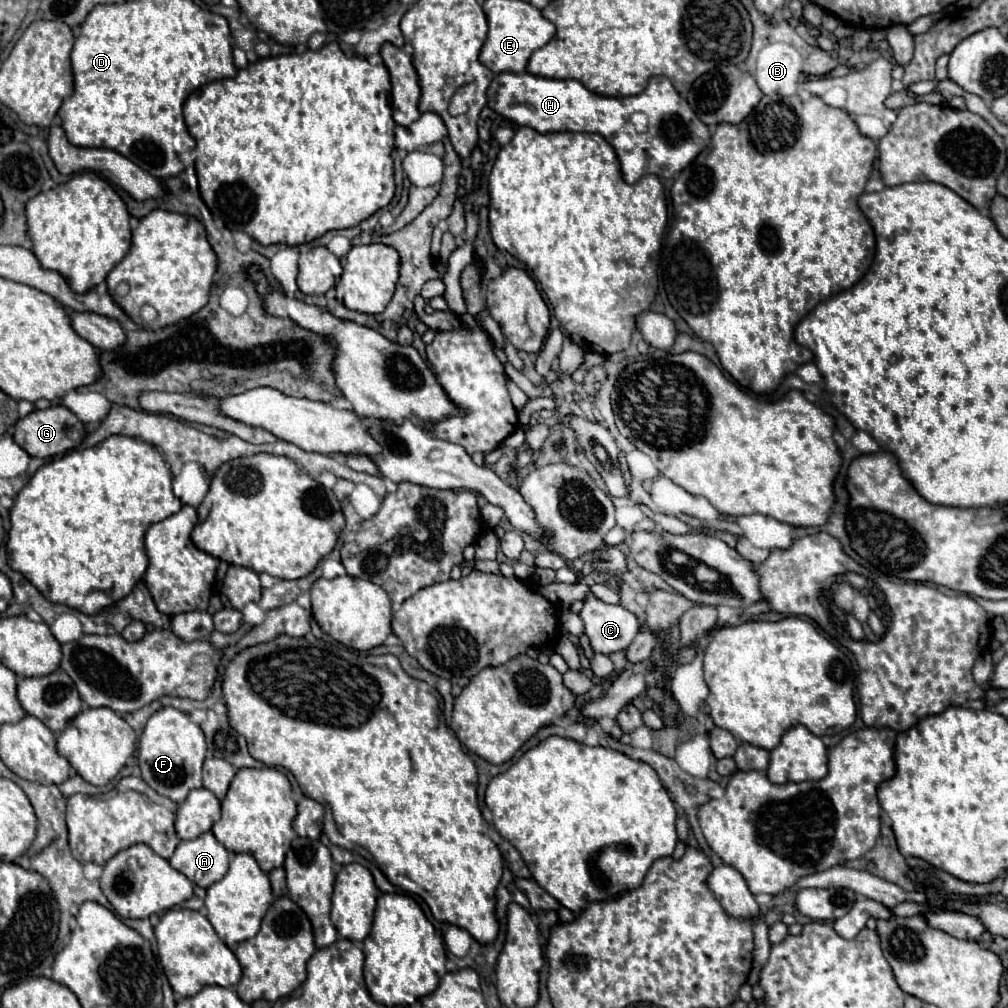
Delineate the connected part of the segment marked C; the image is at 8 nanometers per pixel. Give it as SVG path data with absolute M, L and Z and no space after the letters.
M595 594L585 598L579 616L585 624L585 634L589 636L593 652L621 652L639 632L639 622L633 612L623 606L605 604Z

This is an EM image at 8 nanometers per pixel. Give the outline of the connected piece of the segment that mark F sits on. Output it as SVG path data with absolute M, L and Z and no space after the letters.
M175 708L157 710L145 724L139 740L139 768L143 780L161 796L173 802L183 802L193 788L201 788L201 766L205 760L203 730L189 720L189 716Z

